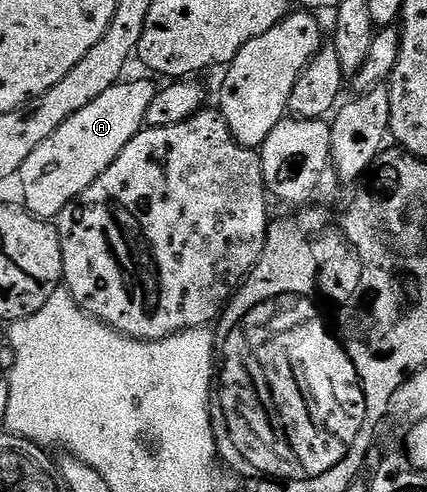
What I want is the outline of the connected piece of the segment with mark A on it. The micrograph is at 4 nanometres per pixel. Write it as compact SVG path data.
M137 78L134 82L122 80L107 88L103 96L91 100L87 108L79 108L75 116L59 124L59 128L55 128L55 132L51 132L51 136L47 136L47 140L43 140L43 144L39 144L39 148L35 148L35 152L31 152L27 160L23 160L19 179L21 178L21 194L25 197L24 209L36 218L56 219L63 208L67 208L67 204L71 204L87 188L91 188L91 184L95 184L95 180L99 180L99 176L103 176L103 172L107 172L107 168L115 164L115 156L119 156L119 152L123 152L123 148L131 144L131 140L146 125L147 108L151 100L155 100L157 92L158 87L152 86L145 78Z

